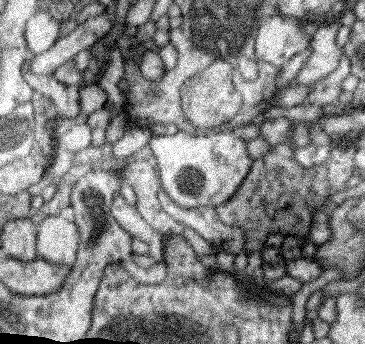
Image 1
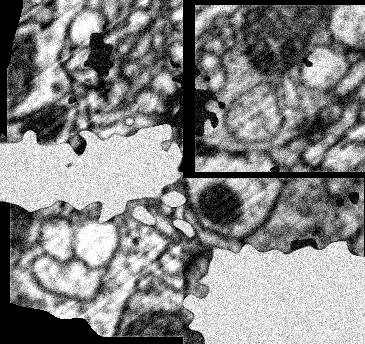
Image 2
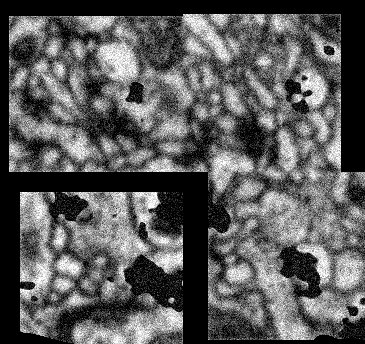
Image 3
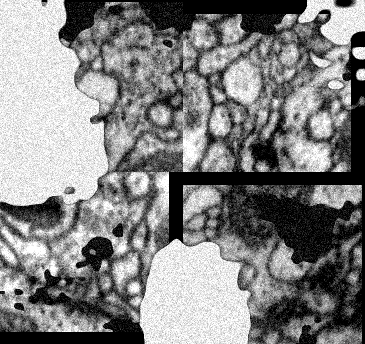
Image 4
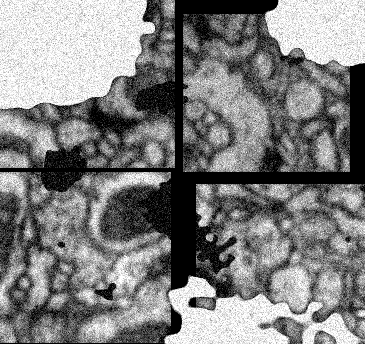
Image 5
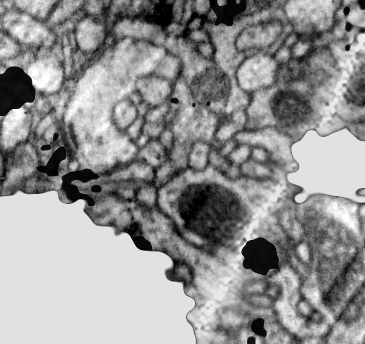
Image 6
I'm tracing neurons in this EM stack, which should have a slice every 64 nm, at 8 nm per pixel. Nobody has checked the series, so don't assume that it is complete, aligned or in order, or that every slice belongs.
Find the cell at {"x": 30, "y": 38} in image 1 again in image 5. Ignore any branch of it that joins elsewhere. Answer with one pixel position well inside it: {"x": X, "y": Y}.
{"x": 305, "y": 102}

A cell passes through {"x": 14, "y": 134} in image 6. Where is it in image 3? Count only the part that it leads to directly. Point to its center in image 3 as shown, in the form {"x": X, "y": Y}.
{"x": 323, "y": 130}

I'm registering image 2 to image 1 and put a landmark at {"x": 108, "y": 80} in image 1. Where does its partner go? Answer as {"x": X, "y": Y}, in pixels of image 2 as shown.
{"x": 148, "y": 75}

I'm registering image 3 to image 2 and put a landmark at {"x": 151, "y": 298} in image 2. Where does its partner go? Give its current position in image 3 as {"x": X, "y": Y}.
{"x": 250, "y": 310}

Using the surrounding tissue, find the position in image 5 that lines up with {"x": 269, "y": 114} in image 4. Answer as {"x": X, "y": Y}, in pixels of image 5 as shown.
{"x": 274, "y": 128}

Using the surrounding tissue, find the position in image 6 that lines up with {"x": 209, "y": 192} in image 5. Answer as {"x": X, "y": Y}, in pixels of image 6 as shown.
{"x": 159, "y": 174}

